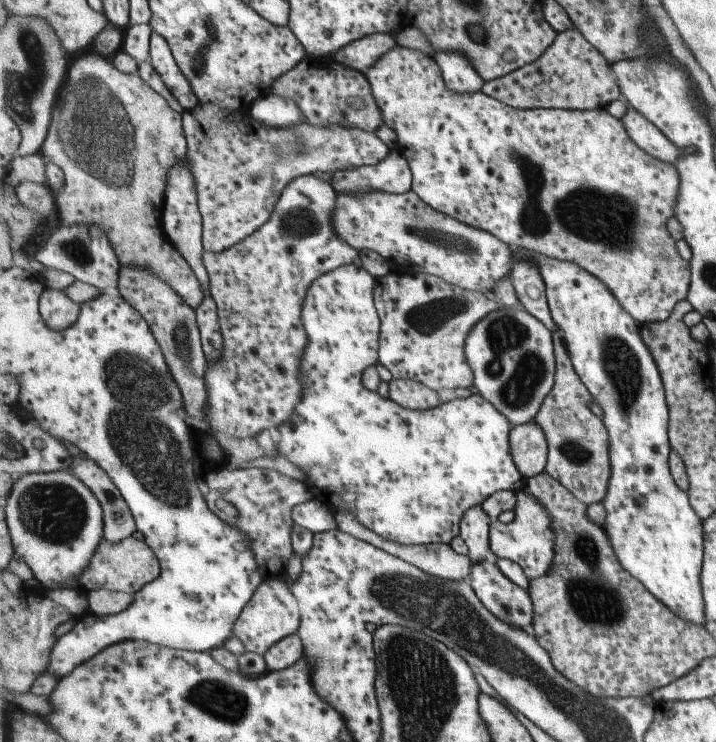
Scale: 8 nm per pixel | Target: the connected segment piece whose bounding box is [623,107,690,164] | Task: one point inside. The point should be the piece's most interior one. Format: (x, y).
(649, 136)

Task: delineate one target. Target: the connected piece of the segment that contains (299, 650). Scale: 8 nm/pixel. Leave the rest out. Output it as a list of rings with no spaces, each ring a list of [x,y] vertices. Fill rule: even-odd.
[[[298,634],[284,638],[270,648],[267,654],[264,654],[267,666],[269,666],[268,671],[279,672],[295,666],[304,657],[304,651],[303,641]]]

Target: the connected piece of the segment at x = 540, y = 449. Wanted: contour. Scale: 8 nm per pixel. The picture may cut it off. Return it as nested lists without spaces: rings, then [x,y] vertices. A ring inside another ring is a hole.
[[[537,420],[513,427],[509,442],[513,460],[527,480],[546,471],[548,440]]]

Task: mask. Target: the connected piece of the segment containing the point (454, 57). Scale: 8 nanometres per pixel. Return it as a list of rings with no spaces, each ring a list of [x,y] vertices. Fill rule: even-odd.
[[[436,52],[435,60],[441,67],[445,82],[453,92],[469,94],[481,91],[485,86],[485,80],[479,76],[467,56],[459,52]]]

